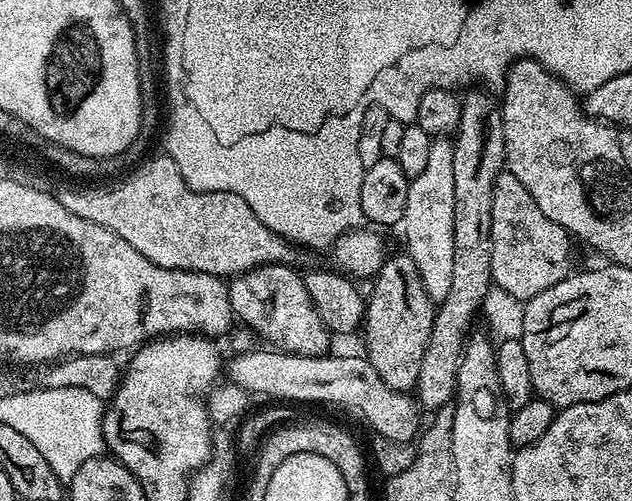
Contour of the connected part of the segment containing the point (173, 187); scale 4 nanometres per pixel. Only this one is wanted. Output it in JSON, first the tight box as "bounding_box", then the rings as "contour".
{"bounding_box":[57,153,296,277],"contour":[[[159,153],[156,159],[143,163],[135,171],[132,179],[124,181],[120,187],[106,191],[103,187],[87,185],[84,191],[58,192],[57,198],[69,213],[77,213],[77,217],[85,217],[85,221],[93,221],[97,225],[105,225],[117,233],[117,237],[125,237],[137,253],[141,253],[153,265],[164,267],[170,271],[196,271],[209,273],[220,277],[234,277],[244,275],[265,265],[274,263],[294,264],[296,244],[289,243],[277,233],[273,233],[241,201],[237,193],[224,191],[194,191],[181,177],[177,165],[166,153]]]}

